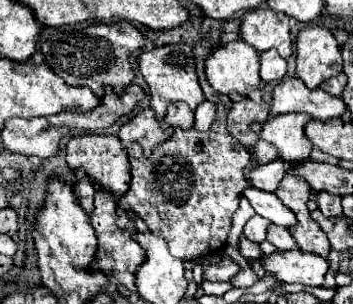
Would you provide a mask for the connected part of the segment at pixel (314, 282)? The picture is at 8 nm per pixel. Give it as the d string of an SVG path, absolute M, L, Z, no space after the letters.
M298 250L274 252L260 258L266 274L272 274L278 282L284 284L306 284L306 286L322 286L328 270L326 260L318 260L314 254L304 254Z

